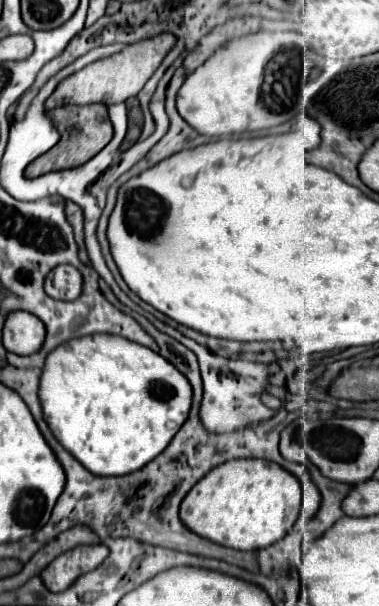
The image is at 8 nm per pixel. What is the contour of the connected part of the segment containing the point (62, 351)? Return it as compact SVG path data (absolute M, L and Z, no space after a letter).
M108 333L72 339L48 353L38 393L52 435L94 475L142 469L168 447L192 403L192 387L172 363Z

